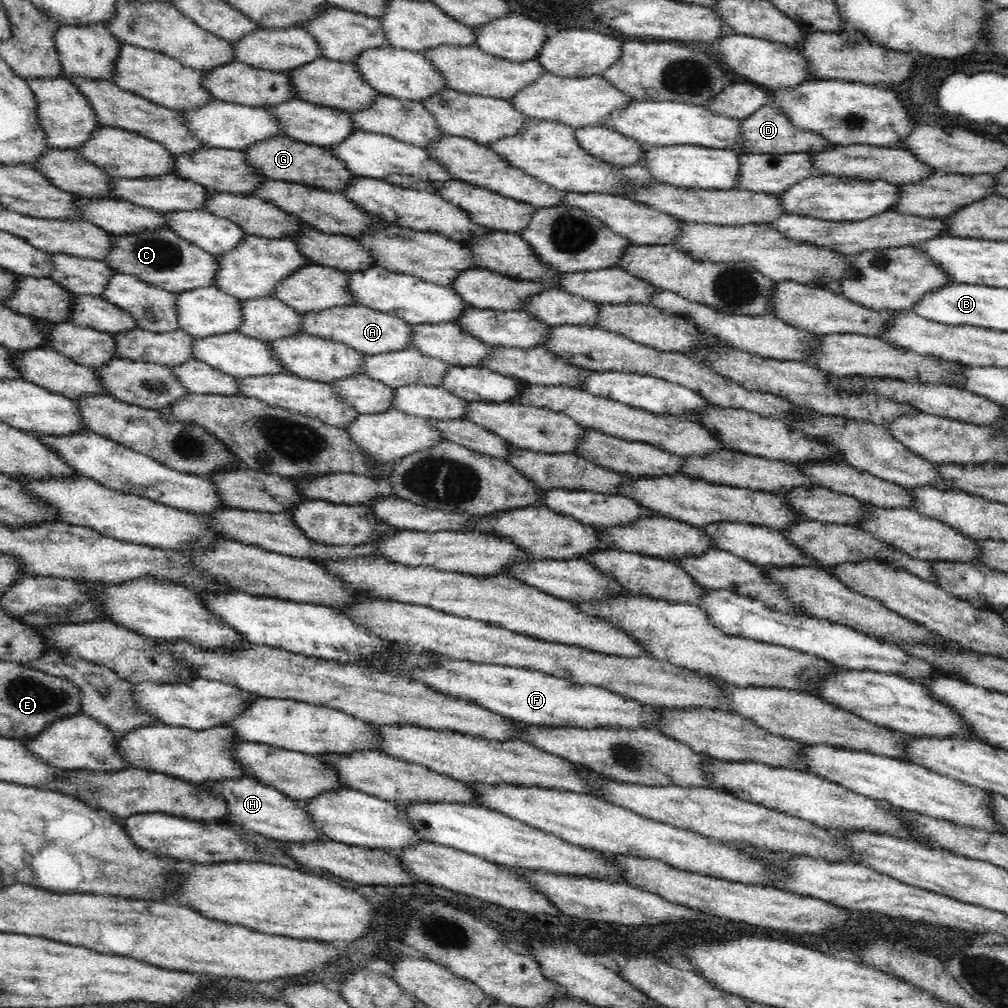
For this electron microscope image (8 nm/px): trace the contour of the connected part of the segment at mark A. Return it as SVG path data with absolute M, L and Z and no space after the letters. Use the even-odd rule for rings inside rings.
M360 304L343 307L330 307L321 311L310 311L301 314L301 332L310 336L318 336L326 340L341 342L356 352L366 354L384 354L385 352L403 351L411 346L411 328L408 322L372 310Z

